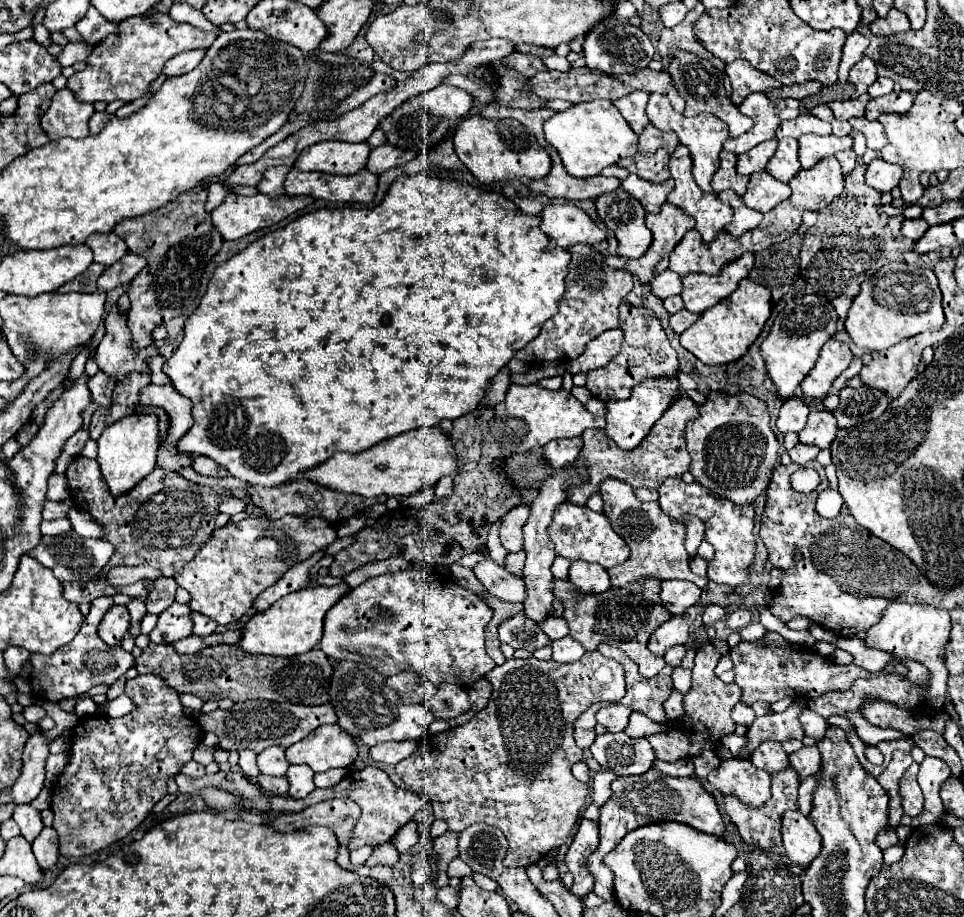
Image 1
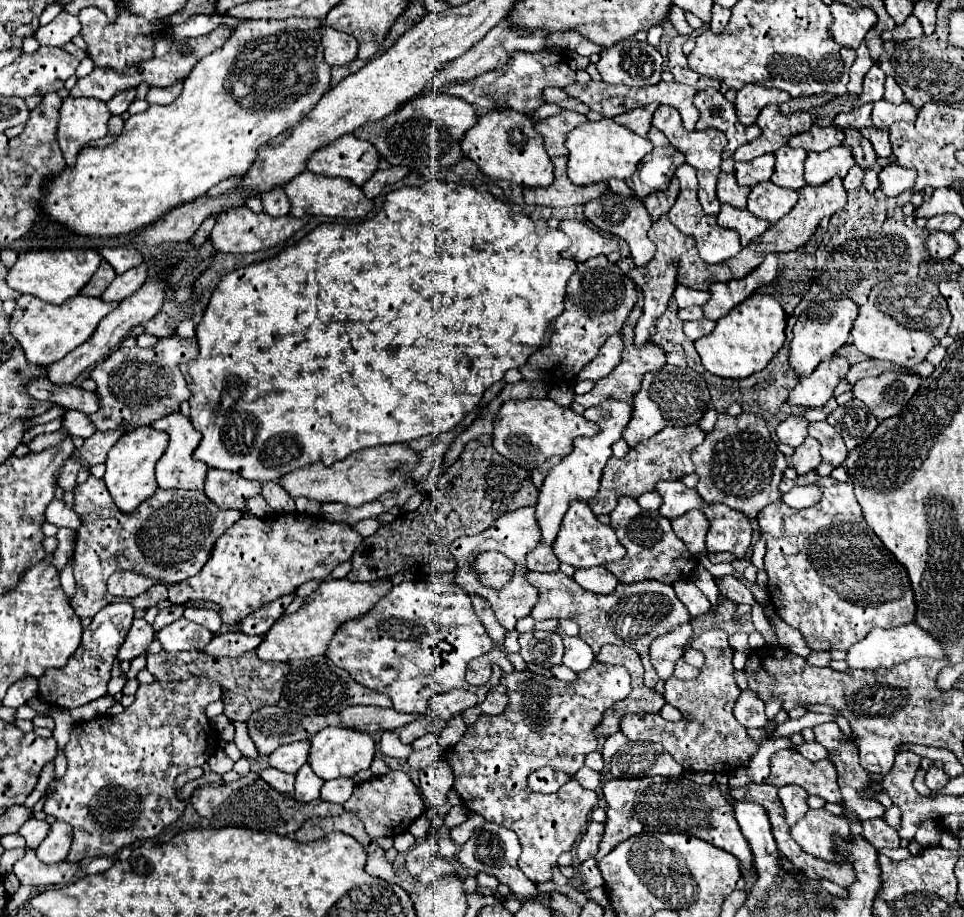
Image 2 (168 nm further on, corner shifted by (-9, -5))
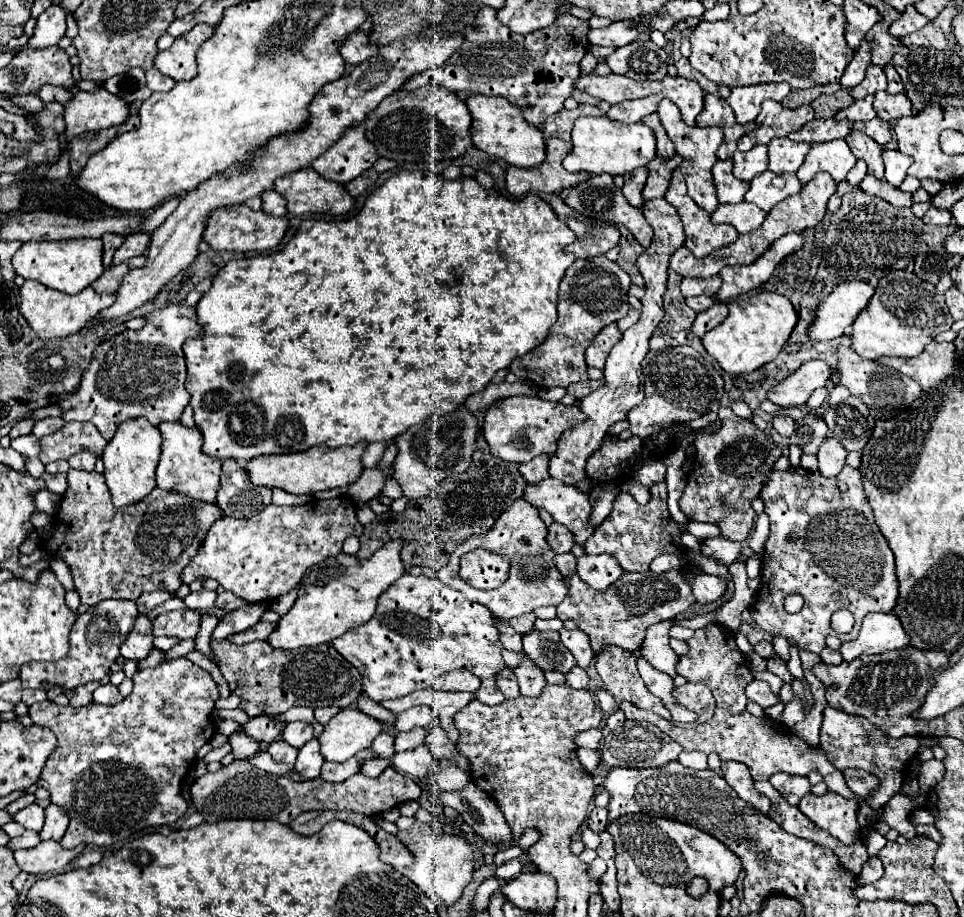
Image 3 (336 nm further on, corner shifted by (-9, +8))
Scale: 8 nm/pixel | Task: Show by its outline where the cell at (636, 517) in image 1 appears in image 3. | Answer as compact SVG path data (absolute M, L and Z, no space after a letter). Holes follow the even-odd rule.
M655 484L653 498L641 506L633 500L633 496L621 492L615 498L613 512L597 526L595 534L585 542L587 554L611 554L617 558L625 572L649 572L651 562L661 554L681 554L681 530L671 520L667 510L667 486ZM677 544L677 546L675 546Z

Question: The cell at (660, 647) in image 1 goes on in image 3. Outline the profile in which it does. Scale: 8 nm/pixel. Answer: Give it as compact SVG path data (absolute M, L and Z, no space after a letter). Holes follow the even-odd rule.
M663 620L659 624L649 626L647 636L643 640L641 654L651 662L653 668L657 668L657 670L675 678L677 676L675 664L677 664L679 656L669 646L669 628L673 626L673 622L675 620Z

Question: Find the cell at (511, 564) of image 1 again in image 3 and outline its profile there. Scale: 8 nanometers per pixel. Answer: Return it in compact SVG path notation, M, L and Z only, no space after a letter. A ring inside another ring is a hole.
M553 522L549 526L549 534L547 534L547 544L551 546L551 550L555 554L565 554L573 548L573 536L569 534L569 530L557 522Z

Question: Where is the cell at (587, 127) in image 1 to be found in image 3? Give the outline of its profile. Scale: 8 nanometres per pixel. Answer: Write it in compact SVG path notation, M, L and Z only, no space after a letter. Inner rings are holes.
M581 116L575 120L573 148L563 160L569 172L591 172L591 174L627 174L639 166L649 164L655 158L655 134L643 122L623 124L607 116Z

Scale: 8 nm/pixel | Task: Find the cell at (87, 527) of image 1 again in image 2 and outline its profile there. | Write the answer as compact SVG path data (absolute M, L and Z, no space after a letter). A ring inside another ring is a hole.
M53 499L49 503L49 507L45 511L45 519L49 523L53 523L55 527L67 527L67 529L73 529L73 531L77 531L81 527L79 515L73 509L69 509L63 499Z

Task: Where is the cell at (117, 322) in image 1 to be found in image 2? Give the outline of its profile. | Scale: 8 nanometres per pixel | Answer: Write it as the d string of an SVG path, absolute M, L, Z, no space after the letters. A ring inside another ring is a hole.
M179 335L159 338L156 345L149 349L139 346L118 348L109 357L105 357L93 371L91 379L95 381L97 399L101 401L99 411L89 415L97 431L111 431L125 427L133 431L141 425L151 425L153 421L177 413L179 405L191 397L187 381L179 371L181 361L193 361L199 355L197 339L183 339ZM125 367L125 371L123 371Z

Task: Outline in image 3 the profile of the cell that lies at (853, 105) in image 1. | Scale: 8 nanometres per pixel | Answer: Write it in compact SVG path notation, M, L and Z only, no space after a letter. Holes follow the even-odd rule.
M865 96L863 100L855 100L851 106L843 108L841 112L835 114L837 120L849 120L849 122L857 122L857 120L873 120L875 118L875 110L873 110L873 96Z

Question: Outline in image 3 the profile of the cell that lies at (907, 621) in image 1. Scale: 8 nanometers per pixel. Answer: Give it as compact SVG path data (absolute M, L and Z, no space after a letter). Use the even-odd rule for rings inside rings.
M871 612L863 618L859 636L853 642L843 642L841 656L843 660L853 660L863 654L881 654L887 650L901 650L909 646L909 636L901 626L897 614L877 614Z

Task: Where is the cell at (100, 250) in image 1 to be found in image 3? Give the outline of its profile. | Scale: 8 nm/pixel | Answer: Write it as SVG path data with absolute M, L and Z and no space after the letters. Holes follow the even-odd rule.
M131 234L131 236L127 236L125 242L123 242L123 246L115 250L113 264L121 264L121 262L125 262L125 260L129 260L133 256L145 254L149 242L151 242L149 234Z

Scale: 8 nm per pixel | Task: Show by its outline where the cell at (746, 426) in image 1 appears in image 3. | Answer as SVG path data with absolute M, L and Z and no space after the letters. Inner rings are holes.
M719 408L721 428L713 434L697 432L695 460L687 476L687 486L679 500L681 512L693 522L721 524L721 532L729 540L747 540L755 512L751 502L763 488L763 476L775 468L781 448L765 430L759 430L751 418L739 418L731 408Z

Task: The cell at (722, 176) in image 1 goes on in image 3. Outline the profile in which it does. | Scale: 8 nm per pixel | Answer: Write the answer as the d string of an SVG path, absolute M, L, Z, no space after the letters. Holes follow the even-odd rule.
M717 160L717 164L713 166L717 198L721 204L739 204L743 202L743 196L749 190L749 184L737 180L731 168L733 168L731 160Z

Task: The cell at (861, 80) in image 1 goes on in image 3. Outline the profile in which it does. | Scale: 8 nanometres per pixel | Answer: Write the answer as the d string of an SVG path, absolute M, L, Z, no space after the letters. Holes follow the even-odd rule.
M869 64L869 66L867 66L865 80L851 90L851 96L853 96L855 100L859 100L859 98L863 98L863 96L867 96L867 94L875 94L875 92L885 90L885 88L887 88L887 78L885 78L883 68L875 66L875 64Z

